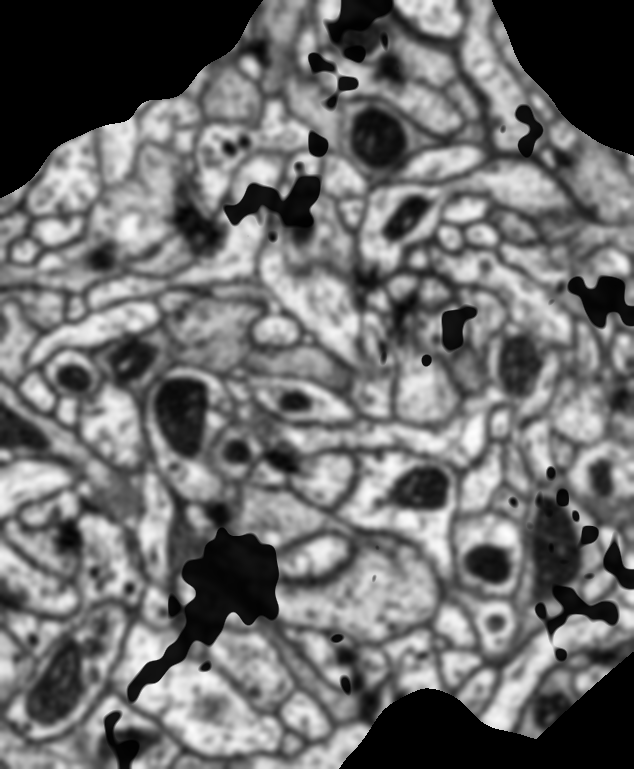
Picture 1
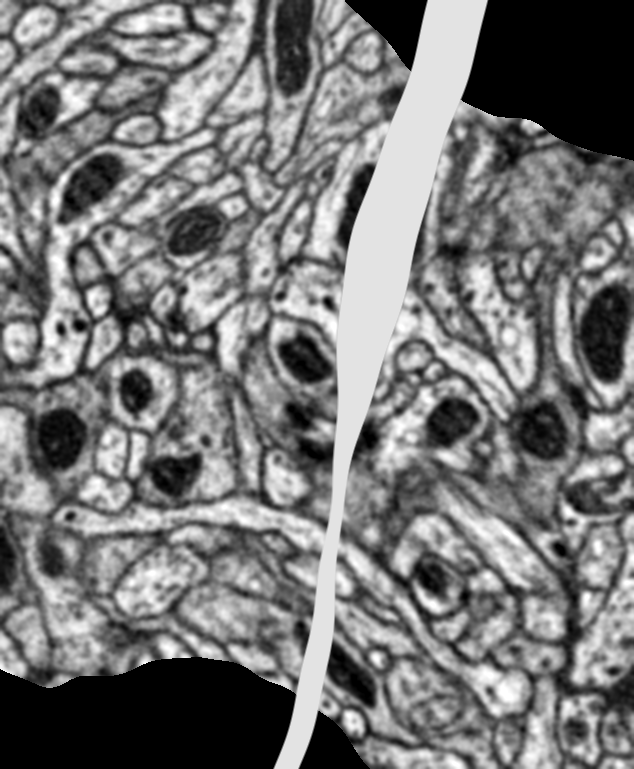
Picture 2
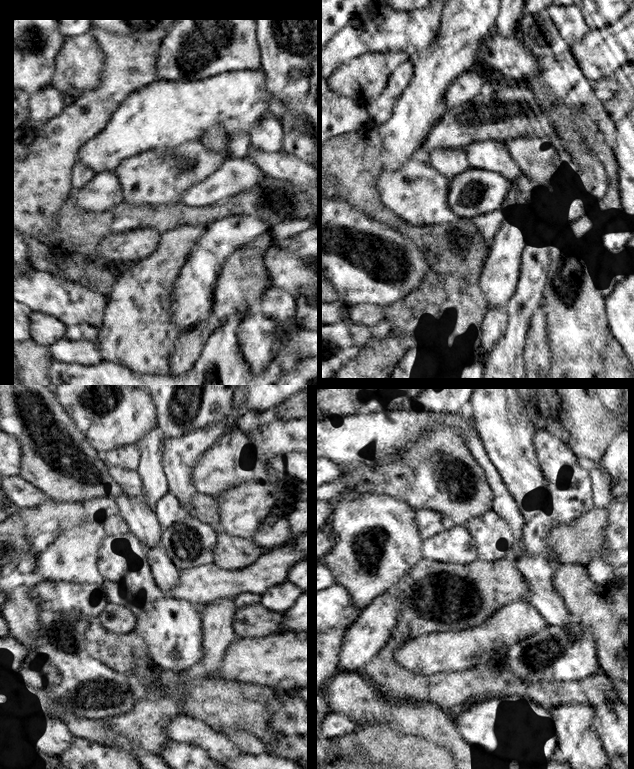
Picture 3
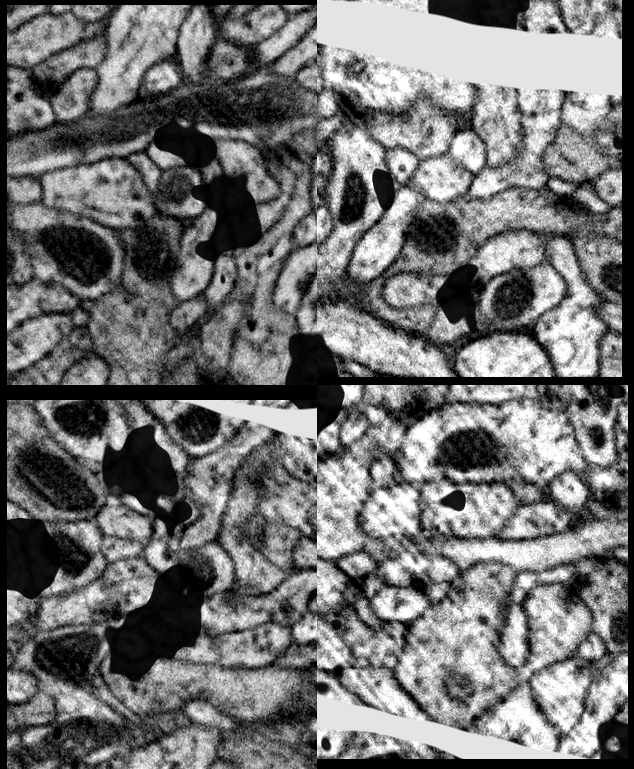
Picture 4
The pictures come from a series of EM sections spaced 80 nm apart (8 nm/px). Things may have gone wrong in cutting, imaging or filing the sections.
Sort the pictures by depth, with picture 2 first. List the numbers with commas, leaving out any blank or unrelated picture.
2, 3, 1, 4

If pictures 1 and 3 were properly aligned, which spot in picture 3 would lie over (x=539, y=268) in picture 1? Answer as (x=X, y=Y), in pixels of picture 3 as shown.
(x=218, y=610)

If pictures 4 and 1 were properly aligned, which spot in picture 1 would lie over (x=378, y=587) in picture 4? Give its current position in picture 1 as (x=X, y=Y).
(x=369, y=684)

